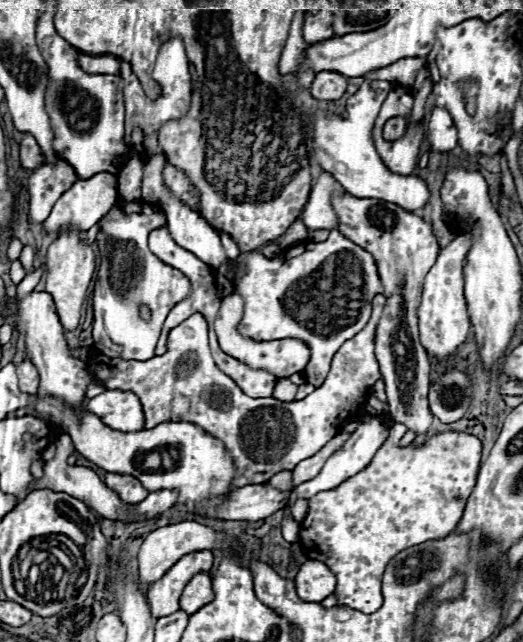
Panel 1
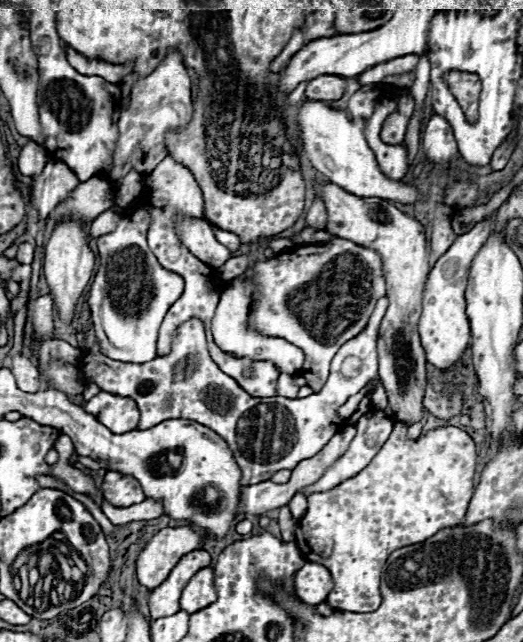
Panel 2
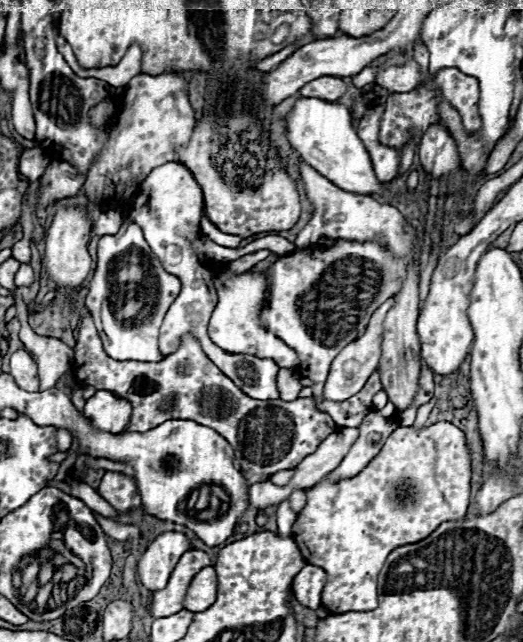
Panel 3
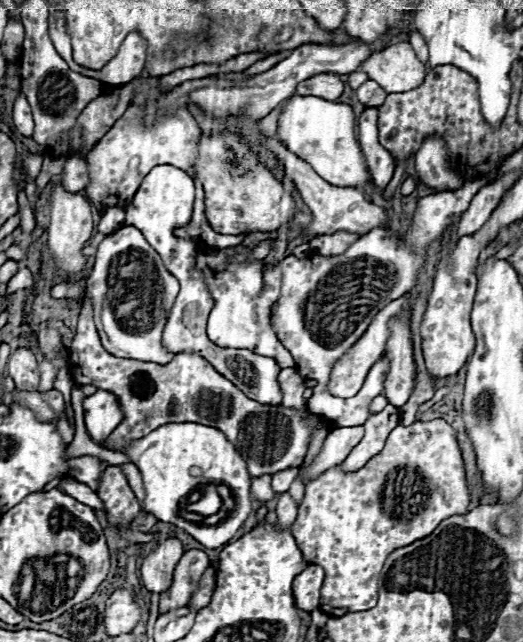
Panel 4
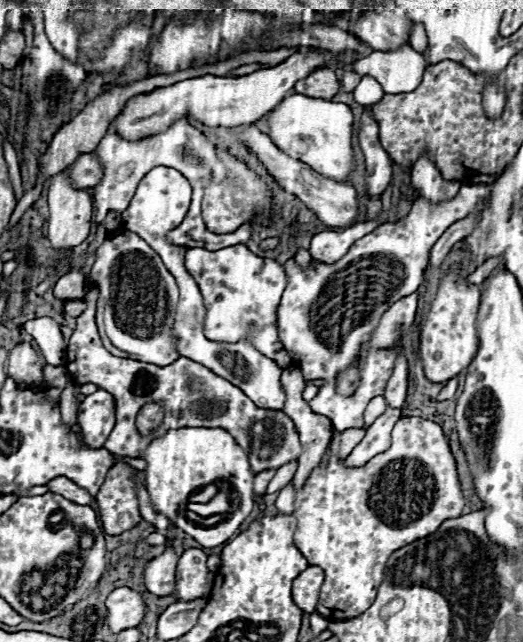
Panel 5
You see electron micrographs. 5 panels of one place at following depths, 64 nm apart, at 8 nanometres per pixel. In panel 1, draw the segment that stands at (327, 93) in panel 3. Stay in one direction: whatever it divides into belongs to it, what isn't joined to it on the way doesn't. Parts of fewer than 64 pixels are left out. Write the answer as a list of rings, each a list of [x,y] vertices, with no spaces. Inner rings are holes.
[[[318,72],[312,86],[310,94],[316,100],[338,100],[346,92],[346,76],[338,72]]]

